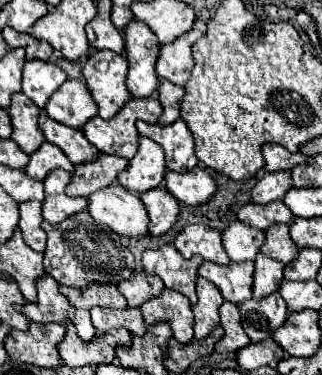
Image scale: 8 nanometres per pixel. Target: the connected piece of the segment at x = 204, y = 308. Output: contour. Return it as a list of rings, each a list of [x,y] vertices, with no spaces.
[[[199,277],[197,281],[197,297],[199,301],[193,305],[195,315],[195,339],[205,339],[211,329],[219,323],[219,305],[223,303],[221,291],[215,287],[215,283]]]

